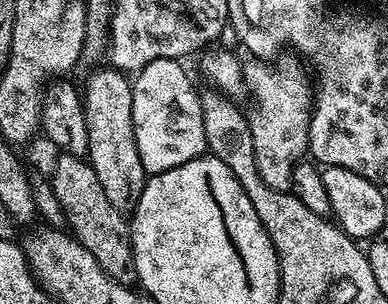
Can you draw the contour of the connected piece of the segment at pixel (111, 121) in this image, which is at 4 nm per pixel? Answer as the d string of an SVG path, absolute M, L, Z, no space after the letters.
M112 67L97 69L83 85L85 118L89 132L89 165L99 175L99 184L107 199L115 203L120 213L129 215L143 195L147 174L143 159L139 157L139 147L135 141L135 123L131 115L133 106L133 86L130 78L121 70Z

